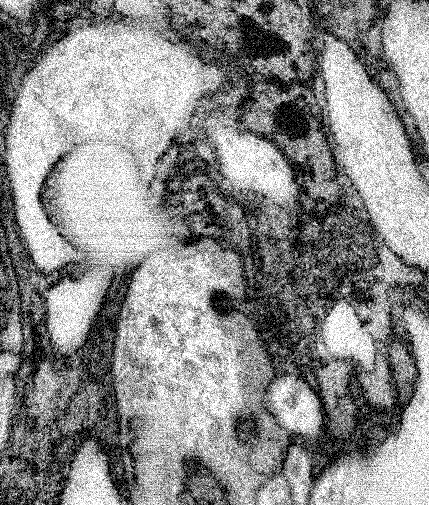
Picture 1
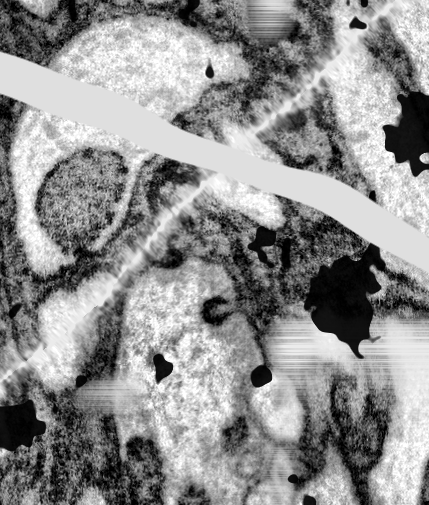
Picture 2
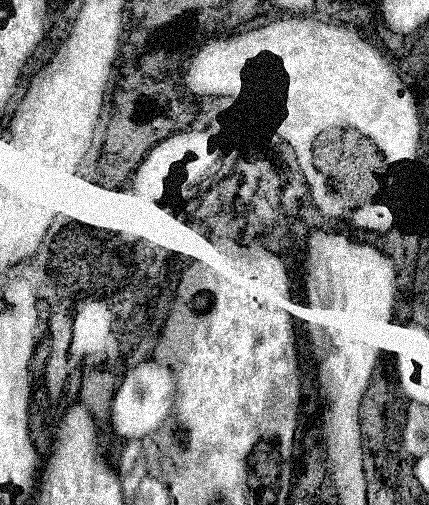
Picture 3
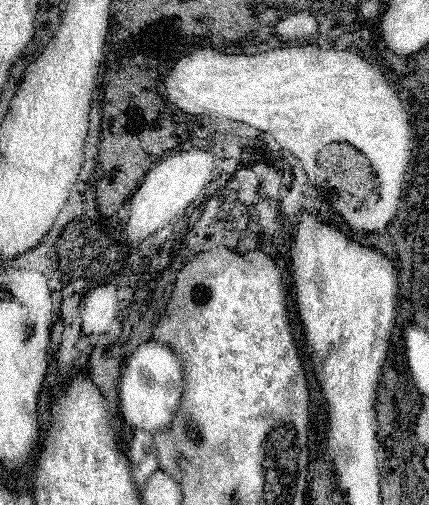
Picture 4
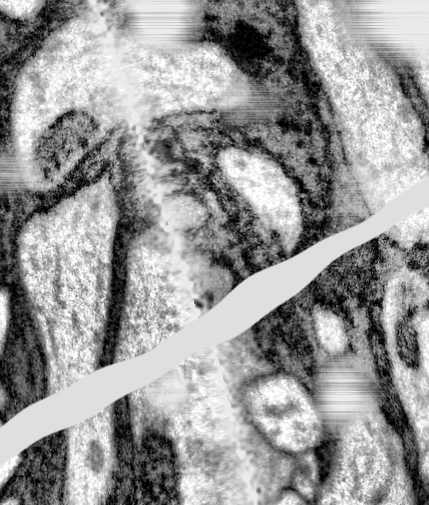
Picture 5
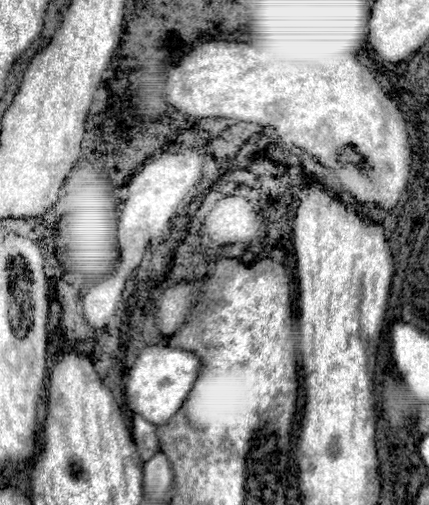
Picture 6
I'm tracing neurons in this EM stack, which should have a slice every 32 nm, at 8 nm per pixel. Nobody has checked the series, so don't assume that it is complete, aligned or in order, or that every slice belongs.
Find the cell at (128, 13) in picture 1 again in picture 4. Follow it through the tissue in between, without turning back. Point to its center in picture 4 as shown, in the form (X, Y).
(299, 26)

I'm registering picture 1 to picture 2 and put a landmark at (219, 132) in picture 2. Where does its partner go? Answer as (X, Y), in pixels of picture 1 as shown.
(217, 147)

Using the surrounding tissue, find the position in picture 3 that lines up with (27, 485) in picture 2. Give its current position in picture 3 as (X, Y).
(387, 481)

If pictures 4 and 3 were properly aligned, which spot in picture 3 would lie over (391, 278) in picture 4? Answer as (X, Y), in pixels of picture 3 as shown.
(394, 269)

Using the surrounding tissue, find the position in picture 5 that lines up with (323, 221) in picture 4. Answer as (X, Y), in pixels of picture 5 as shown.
(85, 196)

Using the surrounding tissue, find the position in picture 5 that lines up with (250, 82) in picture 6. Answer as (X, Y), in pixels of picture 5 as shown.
(178, 77)

